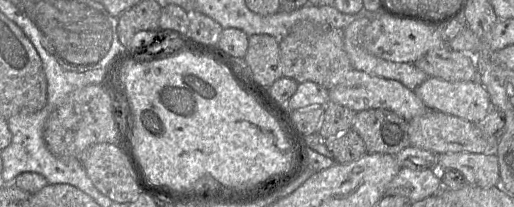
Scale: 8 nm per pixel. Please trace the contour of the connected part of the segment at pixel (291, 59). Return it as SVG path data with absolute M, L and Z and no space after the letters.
M302 21L279 39L279 48L283 77L293 79L299 84L314 82L330 90L342 82L353 69L344 46L344 29Z

